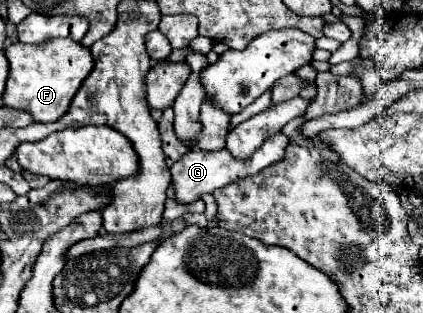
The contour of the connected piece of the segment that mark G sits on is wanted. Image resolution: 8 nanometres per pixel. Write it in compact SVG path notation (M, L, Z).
M275 133L273 137L269 137L251 157L247 159L239 159L233 157L227 149L221 151L187 151L173 167L173 185L175 185L175 195L179 203L193 203L197 201L201 195L205 193L213 193L215 189L221 189L229 183L233 183L235 179L247 177L247 175L255 175L259 171L263 171L269 165L279 163L285 157L285 149L291 143L291 139L283 133Z

